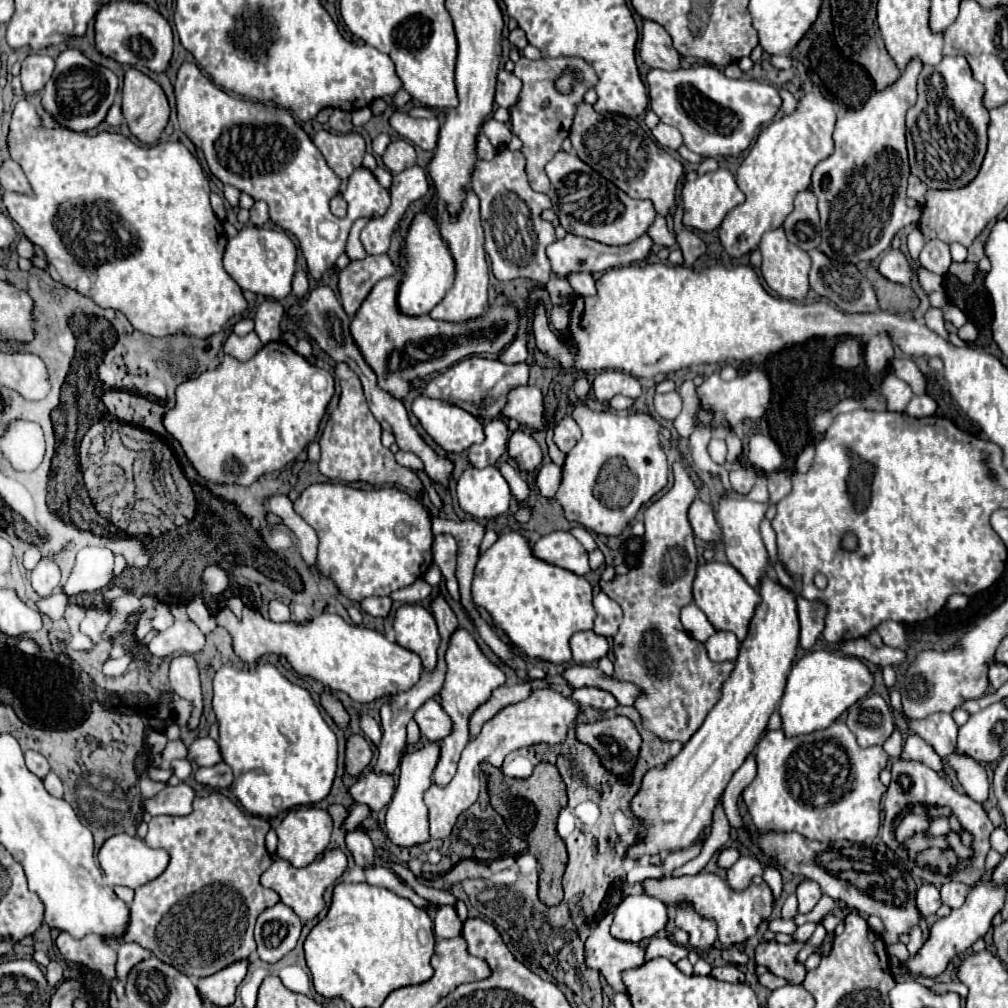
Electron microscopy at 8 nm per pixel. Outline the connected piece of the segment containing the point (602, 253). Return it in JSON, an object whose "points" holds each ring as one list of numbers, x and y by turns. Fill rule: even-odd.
{"points":[[567,234,563,240,557,240,551,246,547,246,547,256,551,260,551,270,555,274,559,274,559,278,567,278,567,274,573,274,573,272,589,272,589,274,599,272,601,274,609,268,629,266,631,262,641,262,649,256,652,246,653,242,647,234,643,234,639,240,625,244,625,246,607,246,607,244,589,240,589,238,579,238,579,236]]}

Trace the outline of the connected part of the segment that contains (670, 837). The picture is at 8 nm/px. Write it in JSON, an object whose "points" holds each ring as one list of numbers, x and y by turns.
{"points":[[767,574,761,578,759,584,761,602,755,608,755,616,749,626,749,634,739,646,739,656,735,662,733,672,721,686,721,698,707,714,703,726,693,734,693,738,683,746,683,750,665,766,665,768,653,768,645,774,643,786,637,792,637,796,631,802,633,814,647,824,647,838,633,844,627,854,629,858,641,858,645,854,659,854,663,850,681,850,691,846,705,826,711,824,713,808,723,796,725,786,729,784,735,770,745,762,745,758,753,752,755,744,759,742,761,734,765,732,765,726,779,706,779,700,785,690,785,680,791,670,791,664,795,660,797,648,799,648,799,616,797,616,797,598,791,588,771,580]]}

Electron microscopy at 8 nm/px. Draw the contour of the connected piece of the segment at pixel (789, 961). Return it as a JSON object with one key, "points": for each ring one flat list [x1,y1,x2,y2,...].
{"points":[[761,942,755,950,755,960,767,966,775,976,789,978,793,984,803,982,805,970,793,970,797,950,793,946,783,946,779,942]]}

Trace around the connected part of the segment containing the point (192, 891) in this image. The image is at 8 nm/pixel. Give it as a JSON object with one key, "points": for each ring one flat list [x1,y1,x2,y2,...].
{"points":[[221,792,195,796,193,812,187,816,155,816,149,822,145,842,149,848,167,850,171,862,161,876,135,890,135,900,129,906,131,920,127,934,123,936,123,940,107,940,107,944,119,946,121,942,137,942,153,956,157,956,165,964,175,966,179,972,191,978,215,974,237,960,249,958,255,950,253,926,257,916,281,900,275,890,263,888,259,884,259,876,273,862,271,854,265,848,265,834,269,832,269,828,271,826,265,818,241,810,241,806,233,798]]}

